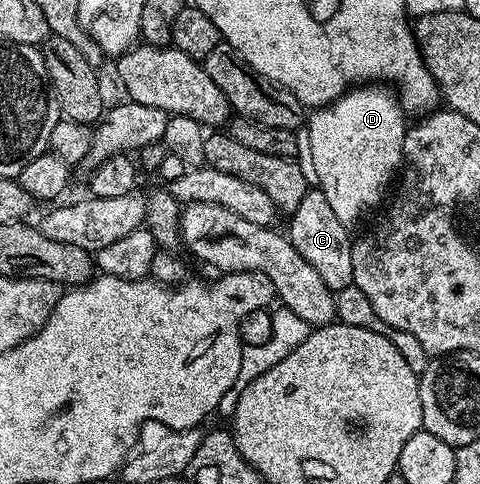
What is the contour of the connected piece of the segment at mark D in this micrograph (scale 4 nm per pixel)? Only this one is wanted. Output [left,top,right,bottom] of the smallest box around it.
[306,84,408,225]

